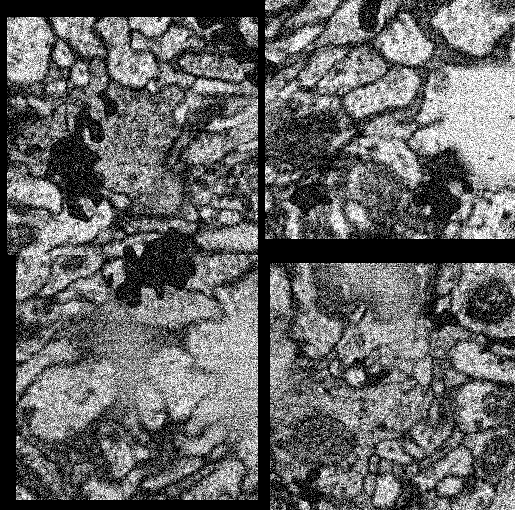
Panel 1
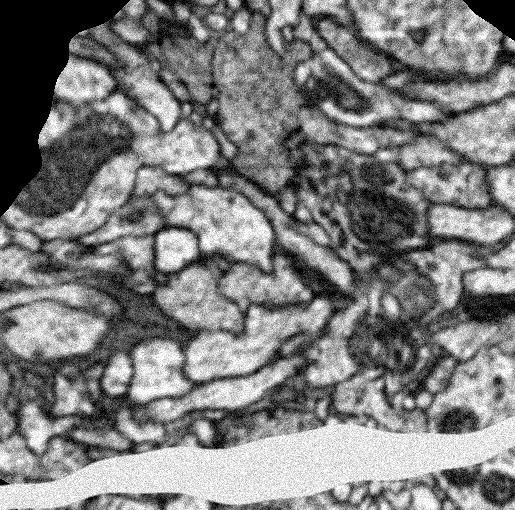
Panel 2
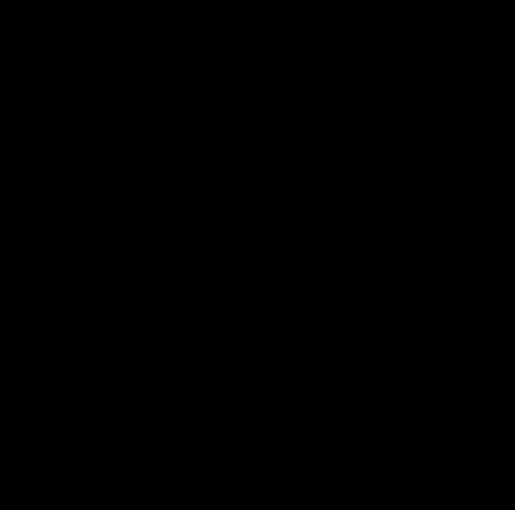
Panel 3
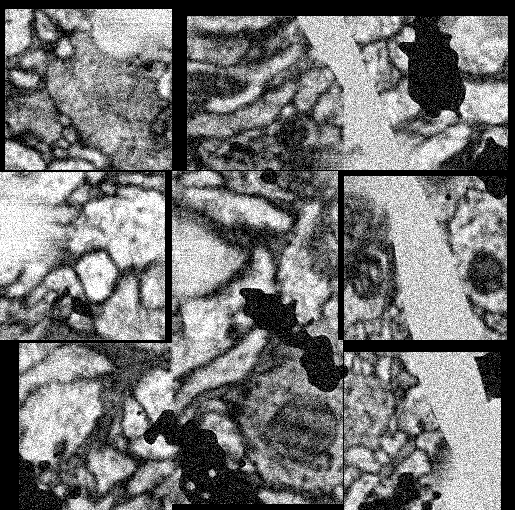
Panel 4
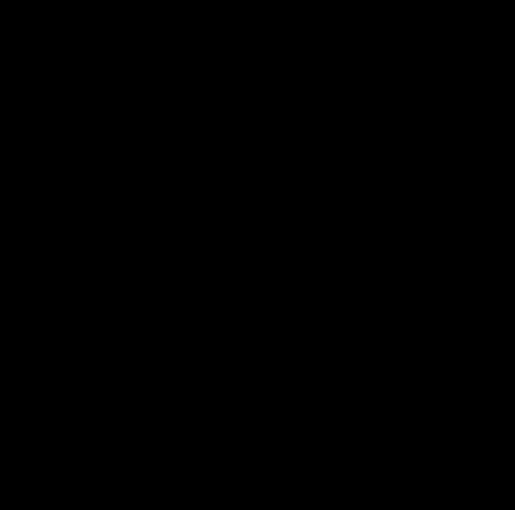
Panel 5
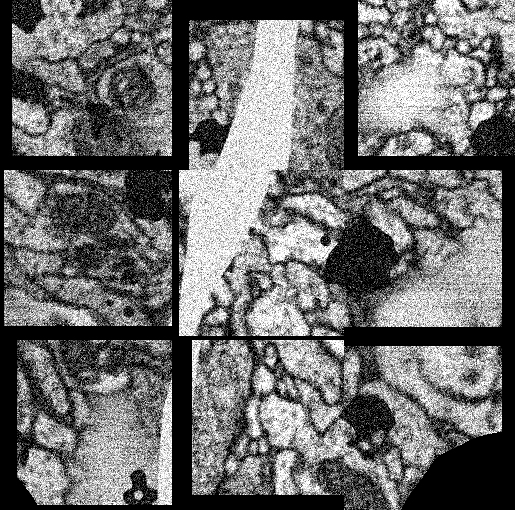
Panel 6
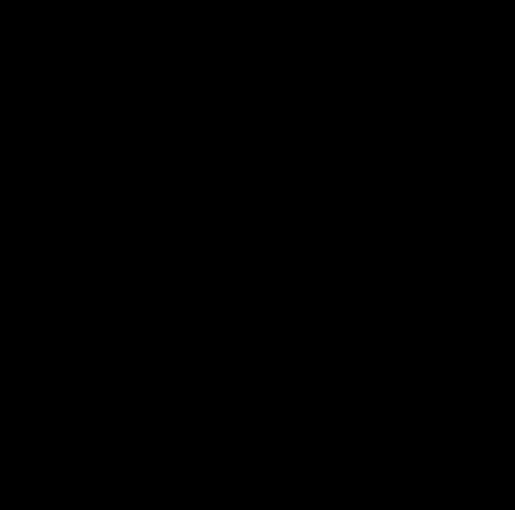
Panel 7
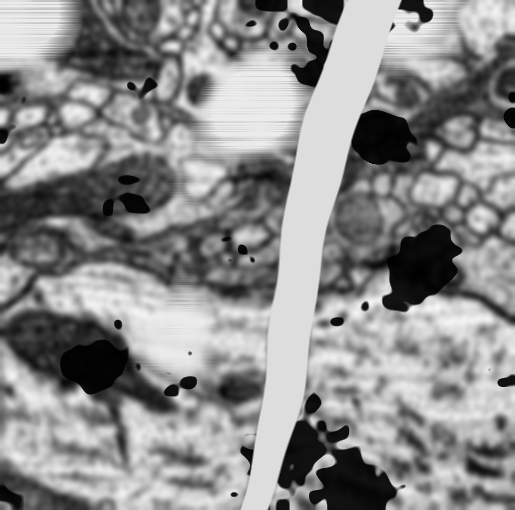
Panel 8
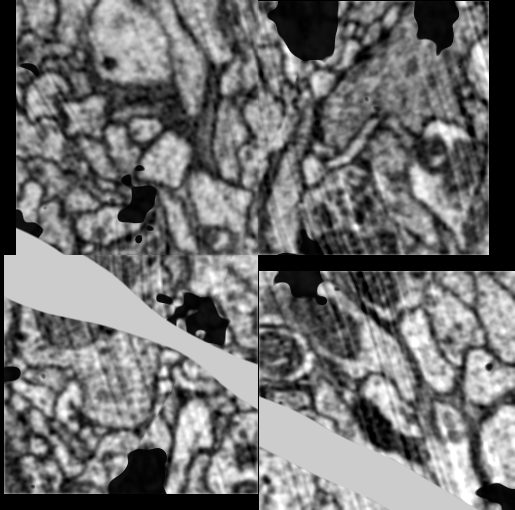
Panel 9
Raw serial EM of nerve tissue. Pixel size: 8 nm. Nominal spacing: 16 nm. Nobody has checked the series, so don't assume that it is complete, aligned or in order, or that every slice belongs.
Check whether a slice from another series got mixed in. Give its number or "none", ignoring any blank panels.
8

